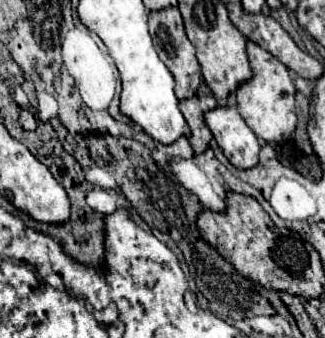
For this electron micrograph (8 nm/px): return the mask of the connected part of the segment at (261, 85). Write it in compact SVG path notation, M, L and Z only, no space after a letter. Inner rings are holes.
M247 43L247 55L251 63L253 77L237 89L237 107L245 123L253 129L253 133L263 139L265 143L285 143L291 139L297 127L297 113L295 113L295 85L289 69L269 55L265 49L257 47L255 43Z

